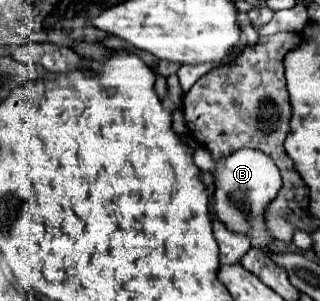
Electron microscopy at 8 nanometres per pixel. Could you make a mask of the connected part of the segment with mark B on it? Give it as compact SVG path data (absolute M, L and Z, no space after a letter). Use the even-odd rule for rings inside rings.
M196 148L194 164L200 170L210 170L214 174L214 214L218 216L218 220L226 222L226 226L230 226L240 234L248 234L252 238L252 246L268 250L272 238L264 230L262 212L282 186L280 172L276 164L270 160L270 156L252 148L244 148L240 152L230 154L226 160L214 162L204 148Z

